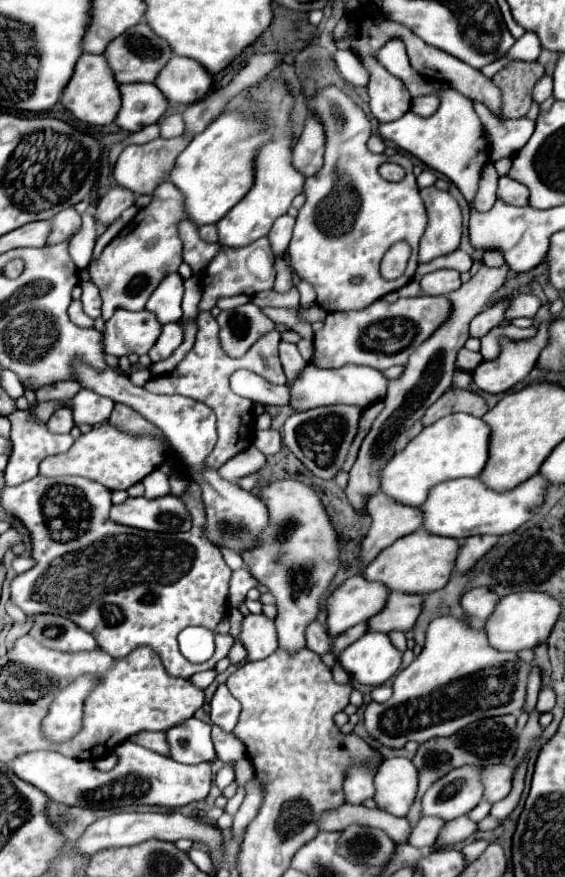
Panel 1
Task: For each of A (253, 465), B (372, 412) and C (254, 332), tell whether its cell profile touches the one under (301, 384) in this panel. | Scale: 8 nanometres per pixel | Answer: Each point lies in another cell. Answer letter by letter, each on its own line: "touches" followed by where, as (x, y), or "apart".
A: apart
B: touches (373, 403)
C: apart

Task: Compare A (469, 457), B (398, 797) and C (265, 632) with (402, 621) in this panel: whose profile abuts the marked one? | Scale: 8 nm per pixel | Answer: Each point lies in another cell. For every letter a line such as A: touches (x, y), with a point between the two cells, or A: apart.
A: apart
B: apart
C: apart

